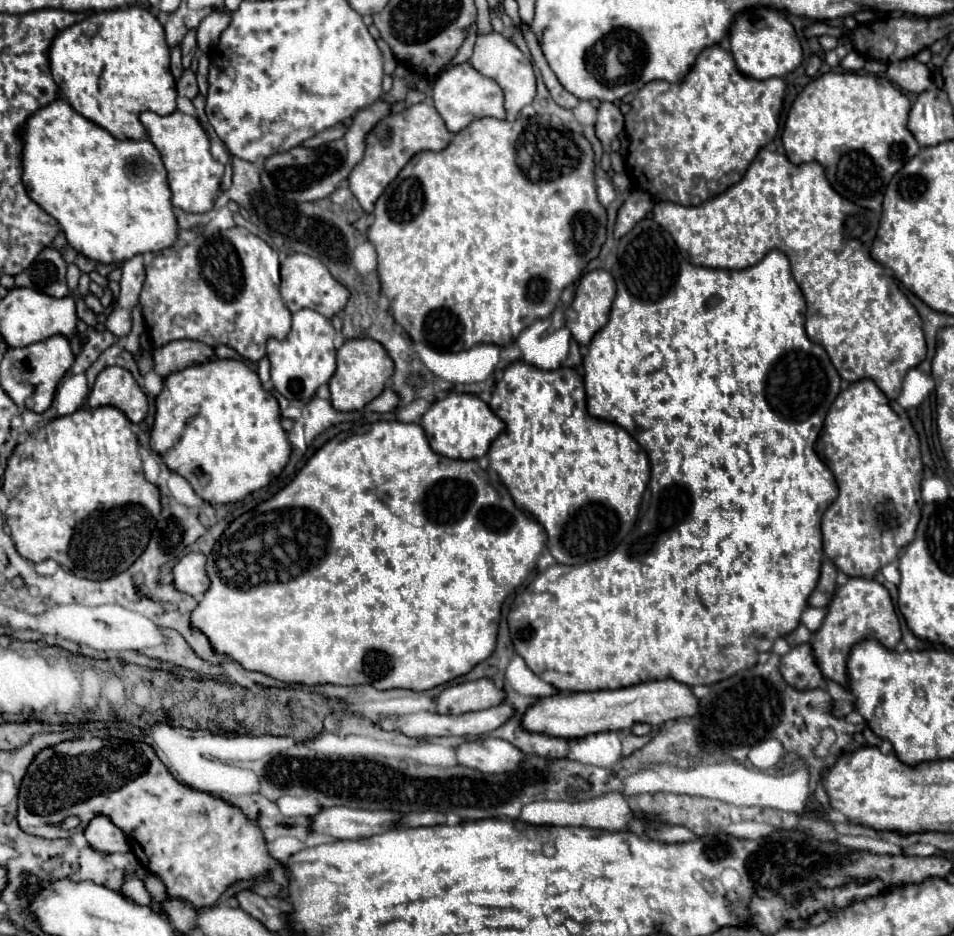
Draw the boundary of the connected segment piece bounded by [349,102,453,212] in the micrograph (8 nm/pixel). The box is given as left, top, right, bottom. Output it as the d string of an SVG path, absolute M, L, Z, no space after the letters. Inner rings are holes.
M413 104L407 110L399 114L389 114L383 120L377 122L377 126L367 134L367 150L363 160L353 168L349 174L349 188L359 200L361 208L365 212L373 212L377 198L383 194L383 190L389 186L389 182L399 174L399 170L417 154L423 150L443 150L451 142L453 134L449 134L443 118L439 112L425 104Z

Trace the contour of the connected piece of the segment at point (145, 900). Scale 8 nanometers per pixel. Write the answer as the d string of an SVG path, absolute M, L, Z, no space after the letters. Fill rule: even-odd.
M127 872L125 884L123 884L123 892L125 892L127 898L133 898L133 902L137 902L137 904L151 904L151 898L149 898L149 894L145 890L145 884L139 882L133 876L133 872Z

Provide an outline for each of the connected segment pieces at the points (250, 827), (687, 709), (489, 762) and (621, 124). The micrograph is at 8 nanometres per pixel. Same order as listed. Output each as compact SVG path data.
M83 738L41 750L31 762L19 790L17 820L21 830L39 838L69 838L71 832L61 832L53 824L59 824L65 816L79 816L79 830L83 830L97 814L105 814L125 832L131 852L139 858L147 872L163 880L167 896L185 898L185 902L197 908L215 904L219 896L235 882L253 880L261 874L271 874L277 866L283 866L269 854L259 826L247 820L239 808L219 800L213 794L205 794L177 782L157 754L153 754L153 748L145 742Z
M673 678L651 680L633 684L619 690L599 690L599 692L567 692L549 698L539 698L523 716L523 728L531 732L541 732L549 736L563 738L583 738L607 730L631 728L635 722L645 722L651 726L661 726L669 720L691 718L697 714L699 698L693 694L691 686L677 682Z
M479 738L463 742L457 748L459 764L485 774L505 774L505 770L519 766L521 758L525 758L525 754L519 748L499 738Z
M601 102L597 110L597 138L603 142L605 148L625 130L625 116L613 102Z

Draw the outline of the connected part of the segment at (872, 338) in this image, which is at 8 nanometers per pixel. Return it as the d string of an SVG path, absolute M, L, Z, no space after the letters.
M763 148L751 162L743 180L729 186L723 194L701 206L689 208L675 202L657 202L653 214L655 222L673 236L681 254L697 266L741 270L757 264L771 250L785 252L791 260L793 276L807 300L807 336L827 350L843 380L857 382L861 378L871 378L891 400L895 400L901 394L907 370L925 360L921 316L901 294L897 282L891 276L885 276L885 268L869 254L871 238L875 238L879 226L877 214L841 198L829 186L825 170L819 162L805 162L797 166L789 162L785 154Z

